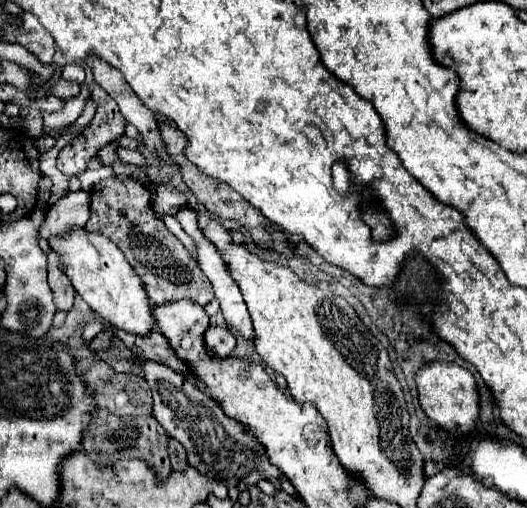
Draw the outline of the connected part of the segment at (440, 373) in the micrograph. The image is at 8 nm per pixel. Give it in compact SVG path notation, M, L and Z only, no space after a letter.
M431 361L415 373L419 405L425 415L435 421L441 429L455 431L457 435L469 435L475 431L475 419L479 415L479 395L473 375L455 363Z

